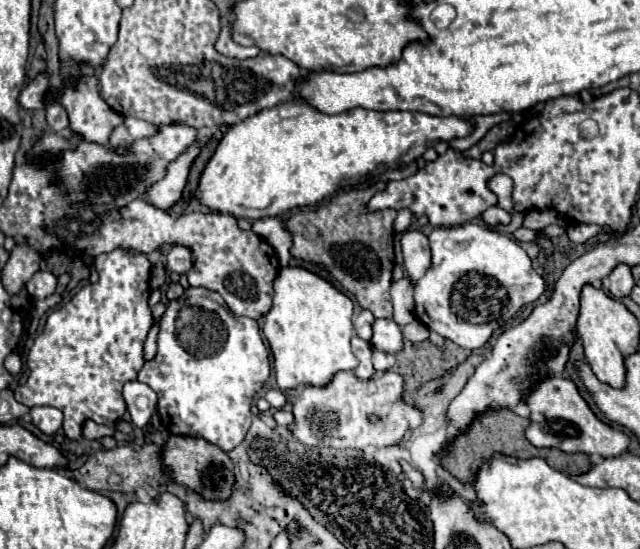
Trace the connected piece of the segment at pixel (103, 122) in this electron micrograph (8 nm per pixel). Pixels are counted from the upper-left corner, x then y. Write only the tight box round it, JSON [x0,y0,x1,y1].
[62,68,124,144]

